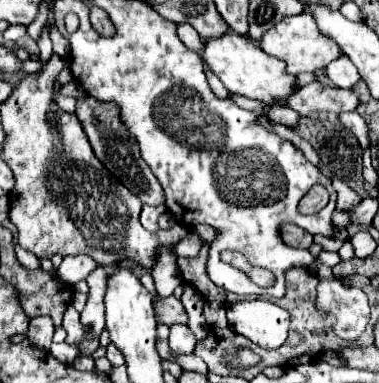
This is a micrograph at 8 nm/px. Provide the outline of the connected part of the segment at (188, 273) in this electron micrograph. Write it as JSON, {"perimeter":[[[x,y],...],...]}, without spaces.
{"perimeter":[[[204,243],[201,247],[199,256],[195,258],[179,258],[177,264],[179,264],[179,270],[181,270],[181,276],[185,278],[187,284],[199,288],[199,284],[213,284],[207,276],[207,270],[205,270],[205,264],[208,259],[209,244]]]}

